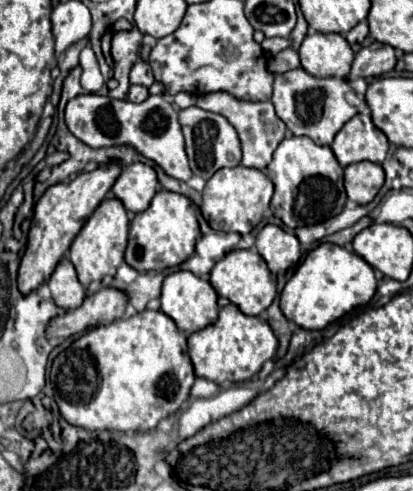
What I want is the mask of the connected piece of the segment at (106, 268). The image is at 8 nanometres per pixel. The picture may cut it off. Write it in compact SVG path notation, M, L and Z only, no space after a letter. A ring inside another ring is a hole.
M106 198L86 220L78 236L70 246L70 262L78 272L78 280L82 286L88 286L94 280L102 280L104 276L114 276L118 266L124 262L124 254L128 244L128 212L120 200Z

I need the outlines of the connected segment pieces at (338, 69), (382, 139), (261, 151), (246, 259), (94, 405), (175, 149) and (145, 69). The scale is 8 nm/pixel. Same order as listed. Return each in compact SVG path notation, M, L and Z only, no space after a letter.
M308 34L300 46L300 64L312 76L346 78L354 52L342 34Z
M356 114L344 124L332 142L332 152L342 168L362 160L380 164L384 162L388 148L388 138L372 124L370 114Z
M214 92L208 96L198 96L196 104L202 110L210 110L210 112L216 112L216 114L222 114L228 118L228 122L238 132L238 138L242 142L242 164L248 168L264 170L270 164L276 146L286 138L284 122L276 116L270 102L244 102L244 100L236 100L236 98L228 96L226 92Z
M232 250L222 260L216 262L216 266L210 272L210 284L218 292L218 296L228 298L232 304L236 304L244 314L258 316L264 312L274 296L276 296L276 282L272 280L268 266L260 258L256 250Z
M144 310L132 318L120 318L108 326L92 328L82 338L74 340L54 358L50 380L54 386L54 400L68 424L86 430L150 432L162 418L176 414L186 404L196 376L190 356L182 346L182 332L178 332L174 320L160 310Z
M82 94L68 102L66 124L70 132L90 148L132 146L142 156L156 162L168 176L184 182L192 176L184 152L184 136L182 126L178 122L178 110L172 102L166 100L164 94L148 96L140 104L132 104L128 100L114 100L98 94Z
M138 60L132 70L130 70L130 82L132 84L140 84L140 86L146 86L150 88L154 84L154 76L152 76L152 70L148 66L148 62L142 62Z

